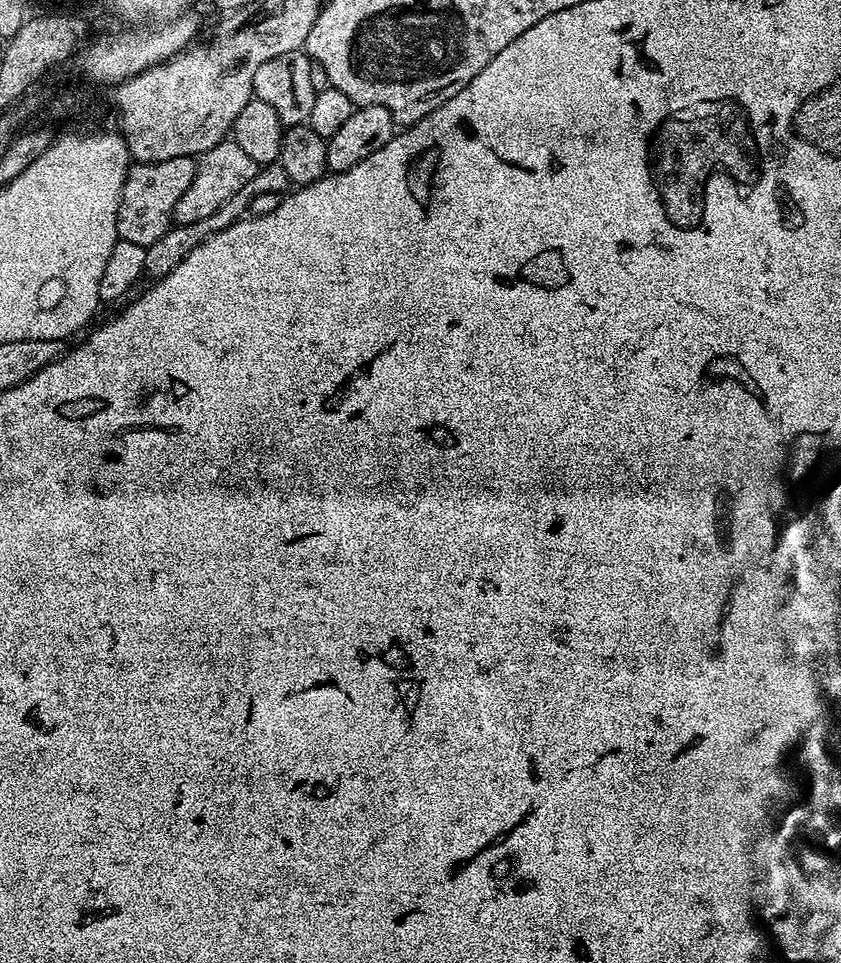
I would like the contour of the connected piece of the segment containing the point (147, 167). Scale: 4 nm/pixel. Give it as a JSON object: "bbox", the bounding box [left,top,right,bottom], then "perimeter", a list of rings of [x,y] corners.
{"bbox":[116,156,196,248],"perimeter":[[[191,156],[170,158],[166,162],[133,163],[126,174],[116,215],[116,235],[134,246],[149,248],[174,224],[174,206],[194,182],[196,160]]]}

